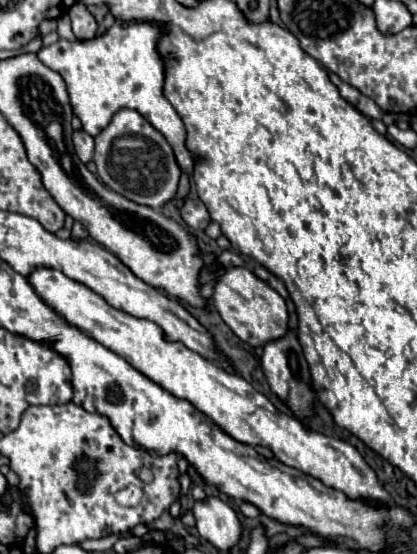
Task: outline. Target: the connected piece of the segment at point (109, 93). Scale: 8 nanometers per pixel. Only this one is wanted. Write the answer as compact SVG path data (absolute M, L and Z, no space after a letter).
M114 22L114 26L106 34L92 40L84 42L58 40L56 44L42 48L38 52L38 58L64 78L74 114L80 118L82 128L90 136L96 136L100 130L104 130L120 108L132 108L140 112L154 128L158 128L174 148L176 160L182 168L182 178L176 196L186 198L188 178L192 176L196 158L184 146L186 130L182 126L180 116L162 94L164 62L156 50L160 34L162 34L160 24L132 24L124 28L122 24Z

